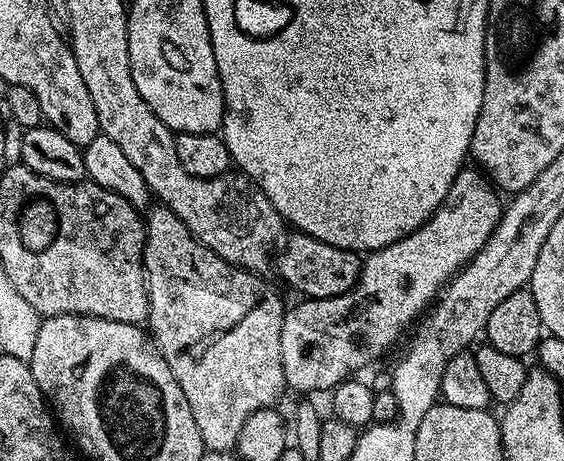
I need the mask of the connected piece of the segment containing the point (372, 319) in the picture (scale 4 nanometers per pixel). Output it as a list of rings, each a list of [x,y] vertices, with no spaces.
[[[462,170],[462,172],[457,175],[455,182],[451,186],[451,190],[447,194],[447,198],[443,201],[437,211],[433,213],[428,222],[423,226],[419,226],[411,234],[404,236],[399,242],[395,242],[391,246],[386,248],[380,248],[377,252],[368,253],[364,257],[363,263],[361,265],[361,276],[357,280],[356,286],[350,290],[347,294],[342,296],[336,296],[335,298],[327,298],[326,300],[311,300],[308,298],[302,299],[301,305],[298,308],[290,307],[285,313],[285,321],[283,322],[283,330],[281,331],[281,353],[283,354],[283,374],[285,375],[285,383],[290,389],[293,388],[297,392],[325,392],[328,393],[330,390],[337,387],[342,380],[346,379],[350,374],[357,374],[364,364],[369,364],[372,360],[377,359],[379,356],[383,355],[389,347],[397,340],[397,335],[424,310],[425,307],[428,309],[430,305],[438,299],[439,293],[448,285],[450,279],[457,275],[474,256],[477,255],[482,246],[488,242],[491,238],[491,234],[495,229],[497,229],[497,223],[501,221],[501,213],[503,211],[503,200],[501,204],[502,197],[498,195],[495,191],[494,185],[490,183],[488,179],[480,171],[472,170]]]

